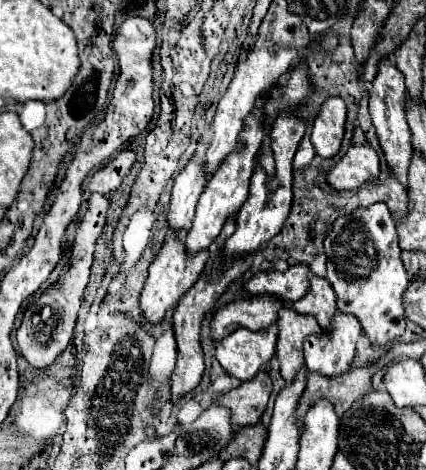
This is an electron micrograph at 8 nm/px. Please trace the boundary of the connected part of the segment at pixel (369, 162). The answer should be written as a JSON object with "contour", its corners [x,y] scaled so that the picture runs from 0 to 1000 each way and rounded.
{"contour":[[[824,309],[768,364],[768,389],[796,406],[829,406],[890,372],[890,330],[866,309]]]}

